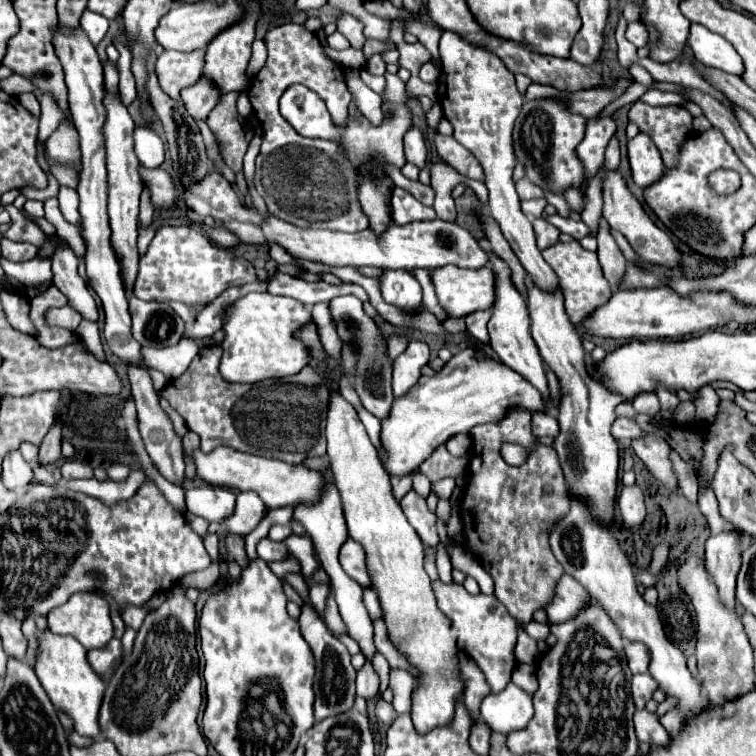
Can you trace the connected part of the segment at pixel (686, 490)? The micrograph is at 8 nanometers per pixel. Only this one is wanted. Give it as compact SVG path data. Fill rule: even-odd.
M671 451L671 461L673 461L673 467L675 467L677 479L679 479L681 493L687 497L689 503L695 503L695 497L697 497L697 479L695 479L695 473L691 473L691 467L687 463L683 463L683 459L677 457L675 451Z

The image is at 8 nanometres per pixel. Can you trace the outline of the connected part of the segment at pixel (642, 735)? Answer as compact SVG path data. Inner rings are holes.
M641 709L633 715L635 723L635 733L639 741L645 741L649 745L667 745L669 743L669 733L665 727L659 723L659 717L647 709Z

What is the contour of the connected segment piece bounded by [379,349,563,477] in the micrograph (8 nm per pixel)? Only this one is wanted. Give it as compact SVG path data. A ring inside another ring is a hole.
M465 349L453 355L435 375L421 375L405 395L395 397L391 413L381 419L381 461L389 475L411 475L439 445L457 433L469 433L475 425L499 423L511 409L521 407L531 413L555 413L561 405L563 391L559 377L545 365L549 397L541 397L525 377L513 373L505 363Z

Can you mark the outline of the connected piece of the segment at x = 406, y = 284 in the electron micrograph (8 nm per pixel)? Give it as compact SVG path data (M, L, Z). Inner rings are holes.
M383 269L381 275L377 277L381 295L387 303L407 309L407 311L417 311L423 307L423 293L421 285L415 279L413 271L407 269Z

